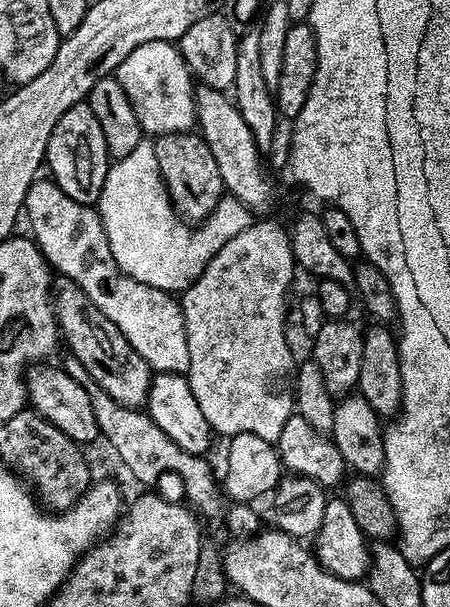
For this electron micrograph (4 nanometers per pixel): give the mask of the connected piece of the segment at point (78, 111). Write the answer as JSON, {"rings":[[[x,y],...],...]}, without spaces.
{"rings":[[[86,102],[70,106],[70,110],[66,110],[62,118],[58,118],[54,134],[50,134],[46,168],[52,171],[51,179],[70,198],[92,206],[99,201],[109,167],[110,157],[106,150],[106,138],[102,138],[102,126],[98,126],[94,110],[90,110]]]}

